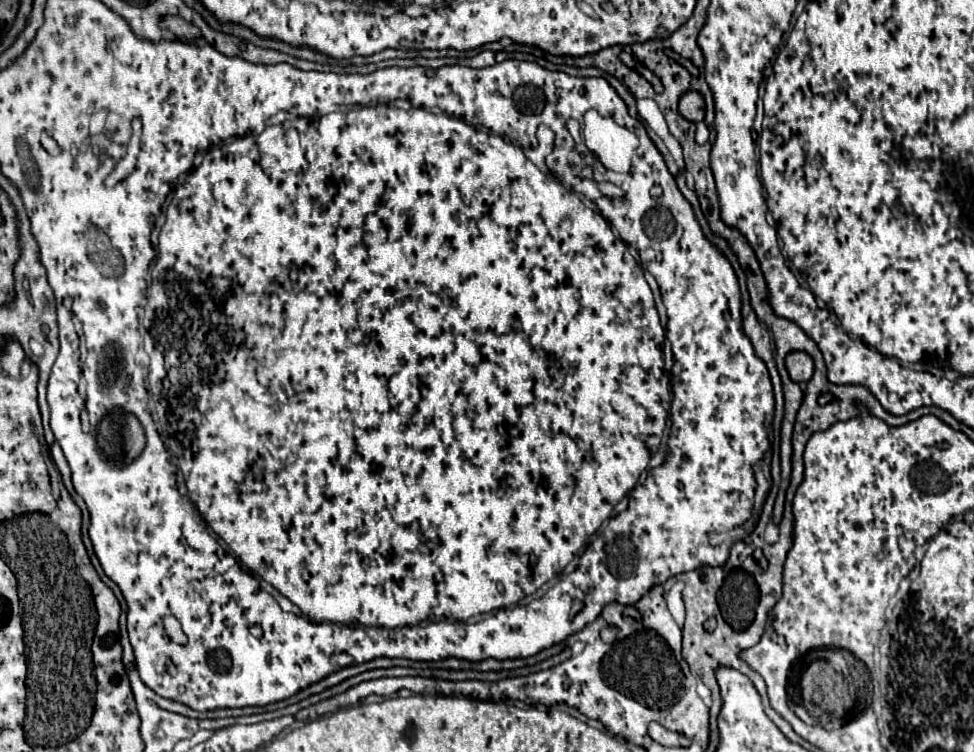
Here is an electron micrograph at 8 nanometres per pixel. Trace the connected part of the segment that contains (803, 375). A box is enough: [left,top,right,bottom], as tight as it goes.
[785,351,813,383]

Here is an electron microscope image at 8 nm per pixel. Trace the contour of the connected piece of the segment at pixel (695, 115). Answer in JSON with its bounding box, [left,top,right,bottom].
[679,91,705,123]

